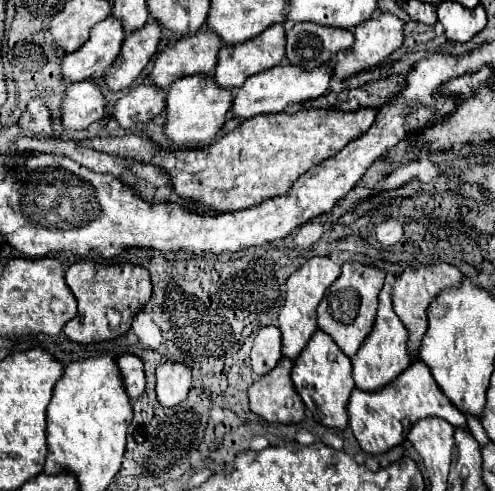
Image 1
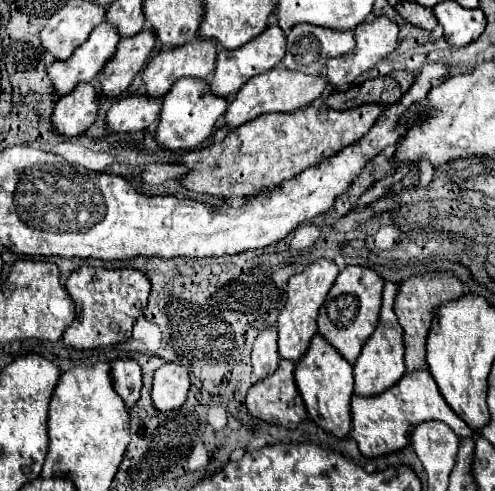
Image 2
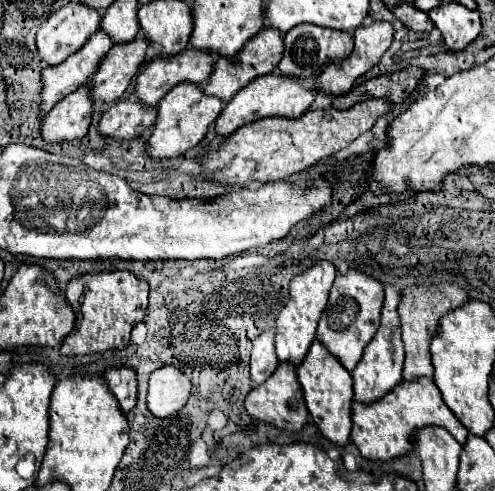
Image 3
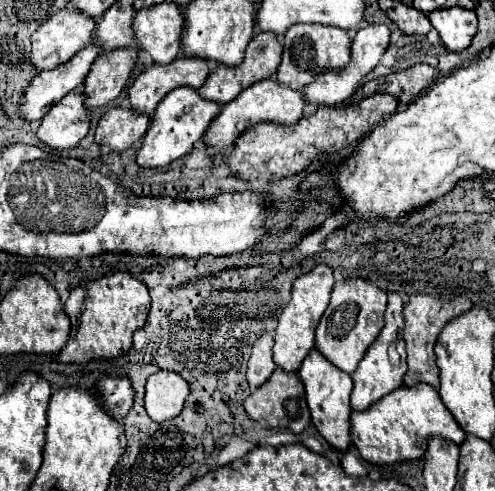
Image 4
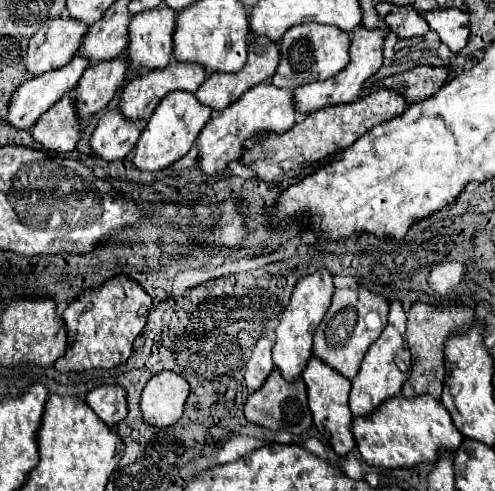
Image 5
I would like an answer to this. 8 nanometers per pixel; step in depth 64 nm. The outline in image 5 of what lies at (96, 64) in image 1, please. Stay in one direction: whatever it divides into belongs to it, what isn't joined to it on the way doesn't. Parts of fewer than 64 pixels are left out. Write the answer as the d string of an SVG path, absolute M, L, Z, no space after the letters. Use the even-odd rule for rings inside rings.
M74 56L68 66L60 68L60 70L50 70L50 72L44 72L40 76L32 76L28 78L20 88L18 92L12 96L12 102L10 102L10 112L8 112L8 122L16 128L30 128L34 126L34 122L52 106L56 104L62 96L66 96L68 92L72 92L80 80L80 76L84 74L84 70L88 68L88 60L84 60L82 56Z

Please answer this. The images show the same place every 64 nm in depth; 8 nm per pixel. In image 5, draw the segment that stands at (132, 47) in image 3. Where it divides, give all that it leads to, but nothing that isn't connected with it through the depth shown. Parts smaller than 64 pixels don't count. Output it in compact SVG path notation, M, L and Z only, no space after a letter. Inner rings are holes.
M104 60L104 64L92 64L76 86L78 116L90 116L102 110L120 90L128 72L128 60Z

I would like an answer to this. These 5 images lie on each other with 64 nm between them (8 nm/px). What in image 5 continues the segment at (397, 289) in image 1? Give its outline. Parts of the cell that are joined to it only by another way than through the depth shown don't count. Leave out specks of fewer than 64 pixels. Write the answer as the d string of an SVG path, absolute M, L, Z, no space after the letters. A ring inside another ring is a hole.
M414 302L414 306L406 312L408 328L406 328L406 344L412 354L410 376L404 382L402 394L406 398L418 394L432 394L440 400L442 386L444 386L444 340L452 334L466 332L474 320L474 310L470 306L434 306L424 302Z

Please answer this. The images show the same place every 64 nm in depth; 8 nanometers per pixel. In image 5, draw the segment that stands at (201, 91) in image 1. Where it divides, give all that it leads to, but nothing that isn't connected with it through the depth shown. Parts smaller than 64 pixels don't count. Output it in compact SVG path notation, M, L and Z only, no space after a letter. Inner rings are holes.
M184 90L170 92L168 96L162 98L162 102L158 104L146 128L140 134L140 140L136 144L136 156L132 160L134 166L138 170L150 170L150 172L168 168L172 162L188 154L188 150L196 142L200 130L210 120L210 116L212 116L212 108L200 104L192 92L184 92Z

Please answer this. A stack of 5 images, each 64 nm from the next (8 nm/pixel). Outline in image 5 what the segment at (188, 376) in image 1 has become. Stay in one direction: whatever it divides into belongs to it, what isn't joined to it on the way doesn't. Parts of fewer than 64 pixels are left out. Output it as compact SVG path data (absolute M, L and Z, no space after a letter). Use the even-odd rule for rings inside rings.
M162 370L154 374L148 380L140 400L144 420L158 428L176 424L182 416L188 392L188 382L176 372Z

